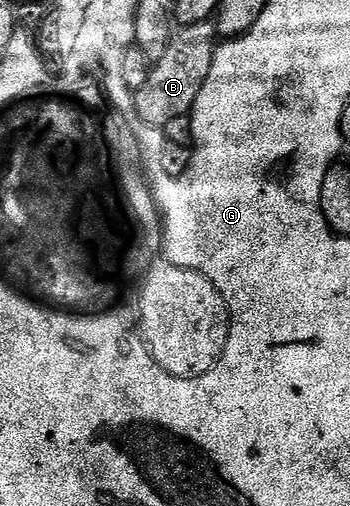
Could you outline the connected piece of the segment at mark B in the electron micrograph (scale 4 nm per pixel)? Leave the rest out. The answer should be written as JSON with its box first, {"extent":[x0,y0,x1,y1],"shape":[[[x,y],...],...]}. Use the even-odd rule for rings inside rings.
{"extent":[134,23,217,130],"shape":[[[214,23],[194,24],[188,28],[180,27],[168,42],[165,54],[154,61],[149,82],[134,93],[137,114],[147,124],[148,129],[163,130],[173,118],[188,115],[195,107],[209,72],[213,66],[213,58],[217,47],[217,28]]]}

